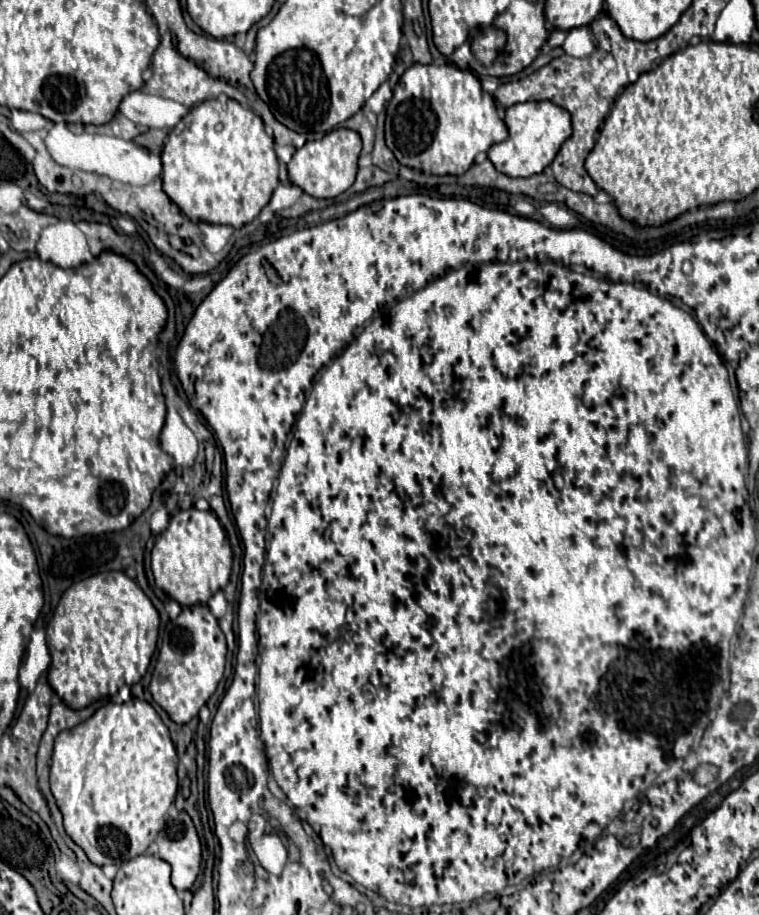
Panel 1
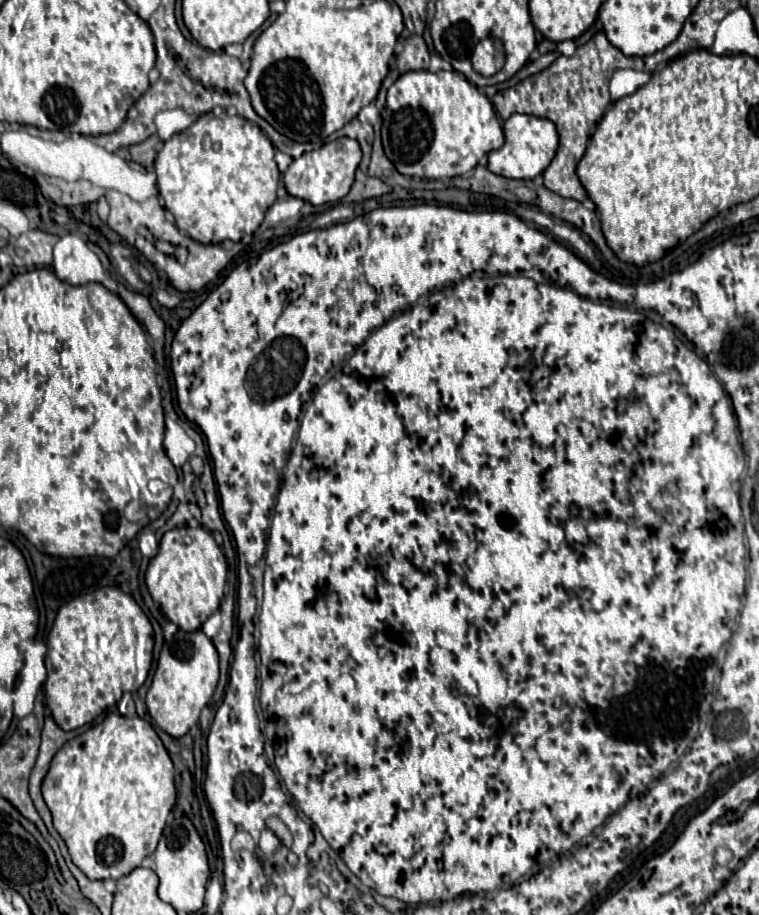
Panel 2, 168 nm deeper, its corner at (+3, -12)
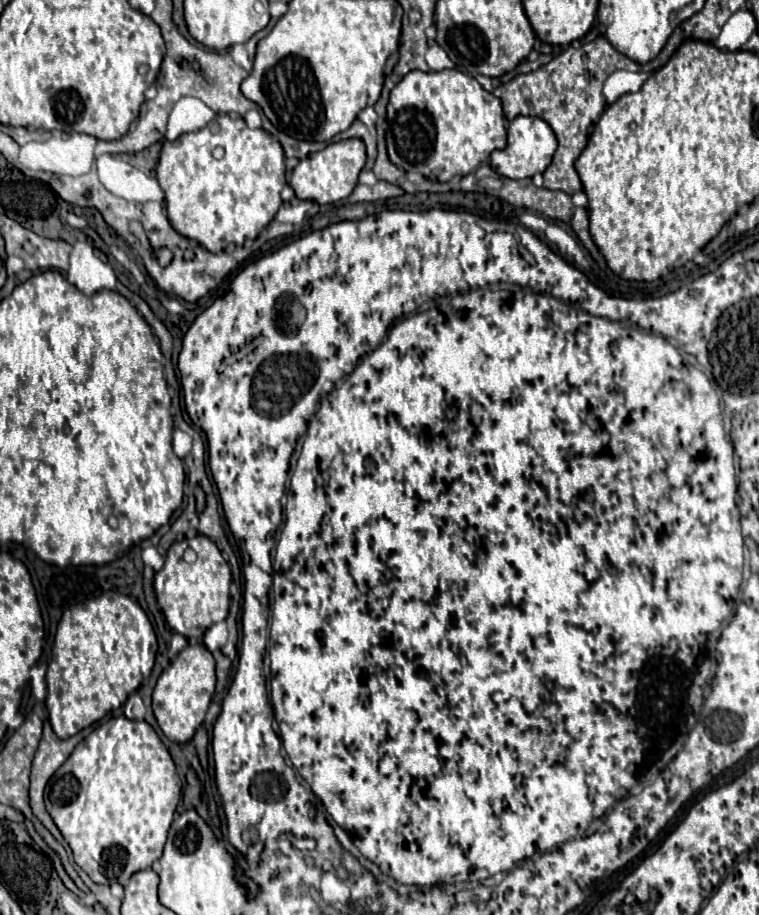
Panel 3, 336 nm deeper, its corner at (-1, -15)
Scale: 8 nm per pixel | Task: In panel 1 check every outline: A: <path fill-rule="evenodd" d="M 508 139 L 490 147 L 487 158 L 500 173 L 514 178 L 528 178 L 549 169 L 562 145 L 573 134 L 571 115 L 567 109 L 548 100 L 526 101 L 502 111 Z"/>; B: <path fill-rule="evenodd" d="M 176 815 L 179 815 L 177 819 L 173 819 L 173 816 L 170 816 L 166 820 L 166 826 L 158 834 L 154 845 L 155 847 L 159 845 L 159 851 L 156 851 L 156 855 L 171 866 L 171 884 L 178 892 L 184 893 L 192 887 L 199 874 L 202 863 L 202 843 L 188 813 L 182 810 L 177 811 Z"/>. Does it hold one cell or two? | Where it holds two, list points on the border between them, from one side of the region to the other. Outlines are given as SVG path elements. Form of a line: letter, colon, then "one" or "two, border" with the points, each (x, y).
A: one
B: one

